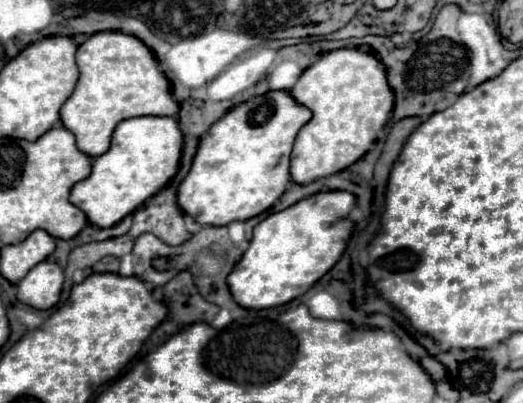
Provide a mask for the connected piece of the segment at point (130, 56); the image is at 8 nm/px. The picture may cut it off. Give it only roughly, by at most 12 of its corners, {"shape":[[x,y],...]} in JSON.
{"shape":[[121,31],[79,45],[61,121],[89,157],[139,115],[173,117],[155,55]]}

